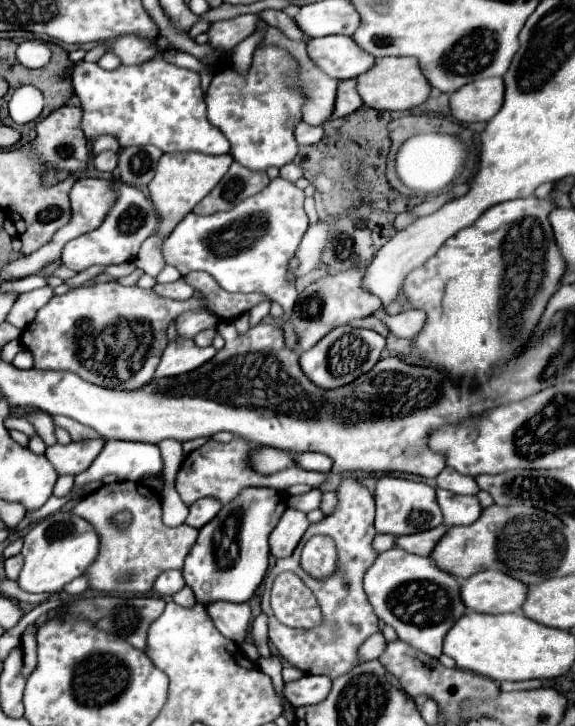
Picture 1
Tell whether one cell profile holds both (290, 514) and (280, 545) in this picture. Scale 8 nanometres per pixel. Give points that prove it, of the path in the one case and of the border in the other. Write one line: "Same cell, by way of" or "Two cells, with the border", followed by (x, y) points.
Same cell, by way of (281, 530)

